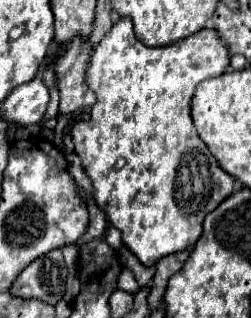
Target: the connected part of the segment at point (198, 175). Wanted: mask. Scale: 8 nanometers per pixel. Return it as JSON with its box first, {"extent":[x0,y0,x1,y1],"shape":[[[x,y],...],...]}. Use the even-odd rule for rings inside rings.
{"extent":[72,18,234,266],"shape":[[[120,18],[92,54],[86,80],[98,100],[90,110],[90,120],[76,122],[72,128],[74,150],[92,178],[96,204],[106,212],[108,222],[122,232],[124,244],[144,266],[152,266],[164,254],[174,254],[194,244],[202,234],[206,214],[234,192],[234,178],[218,166],[196,134],[190,116],[196,86],[206,78],[224,74],[228,64],[228,46],[214,28],[204,28],[168,46],[150,48],[134,36],[130,18]]]}

